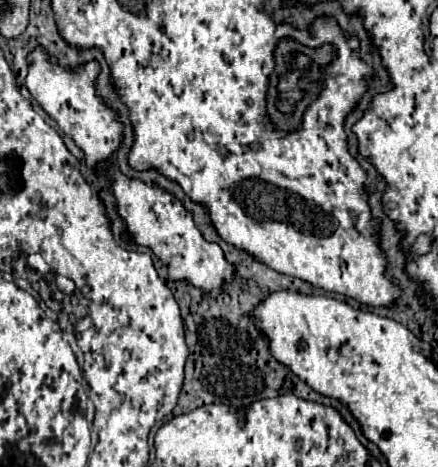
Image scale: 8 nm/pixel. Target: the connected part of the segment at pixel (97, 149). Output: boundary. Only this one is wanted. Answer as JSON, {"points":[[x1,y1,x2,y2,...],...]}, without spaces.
{"points":[[37,48,29,54,29,74,25,78,25,86,31,96,43,106,43,110,57,120,57,124,67,132,77,146,85,152,87,164,95,166,101,160,107,160,109,154,119,146,121,140,121,124,115,120,115,112,109,110,97,96,93,88,93,80,99,74,99,64,89,62,79,72,65,70,61,66,53,66,45,54,45,50]]}

